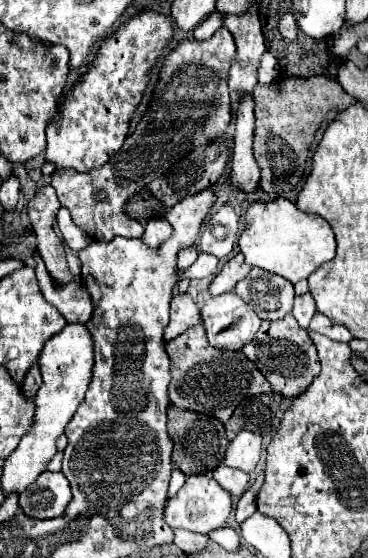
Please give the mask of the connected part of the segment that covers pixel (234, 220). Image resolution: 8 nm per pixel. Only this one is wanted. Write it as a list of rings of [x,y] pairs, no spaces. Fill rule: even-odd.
[[[222,205],[218,213],[212,215],[210,227],[200,235],[200,251],[214,257],[226,257],[234,249],[238,237],[238,215],[230,205]]]

